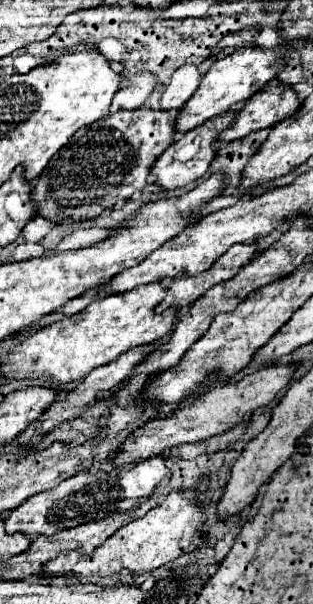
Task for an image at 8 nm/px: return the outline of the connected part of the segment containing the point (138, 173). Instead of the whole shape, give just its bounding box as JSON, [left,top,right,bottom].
[33,109,177,223]

